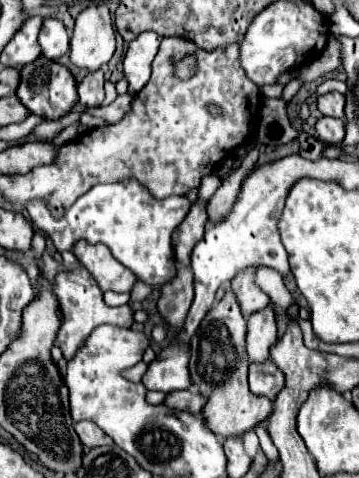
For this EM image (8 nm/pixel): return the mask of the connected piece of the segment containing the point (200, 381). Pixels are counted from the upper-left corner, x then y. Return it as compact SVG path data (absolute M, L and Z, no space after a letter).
M231 289L225 297L213 305L213 309L201 321L197 333L191 337L191 359L189 373L197 391L205 395L205 425L219 437L243 437L247 431L255 429L261 423L267 423L273 413L273 403L265 397L251 395L247 387L247 351L245 351L245 333L247 323L241 315L239 303Z

